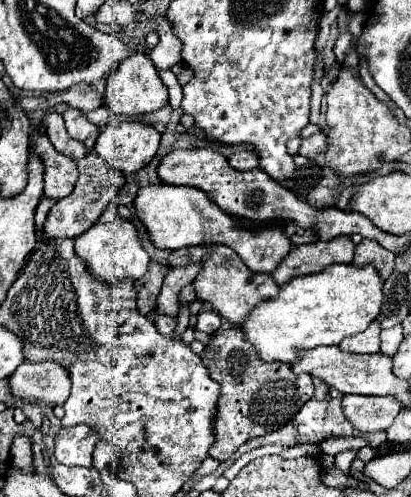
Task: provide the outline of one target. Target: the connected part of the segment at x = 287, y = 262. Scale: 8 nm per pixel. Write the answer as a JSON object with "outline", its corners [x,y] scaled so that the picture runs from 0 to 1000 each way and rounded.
{"outline":[[[820,477],[810,485],[766,485],[757,493],[723,493],[664,545],[664,561],[689,573],[713,557],[776,549],[805,529],[859,529],[864,489],[854,477]]]}

